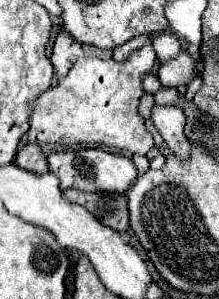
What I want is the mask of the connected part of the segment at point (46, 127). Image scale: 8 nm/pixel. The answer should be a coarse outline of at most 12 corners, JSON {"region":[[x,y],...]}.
{"region":[[153,46],[81,58],[35,102],[31,144],[147,154]]}

